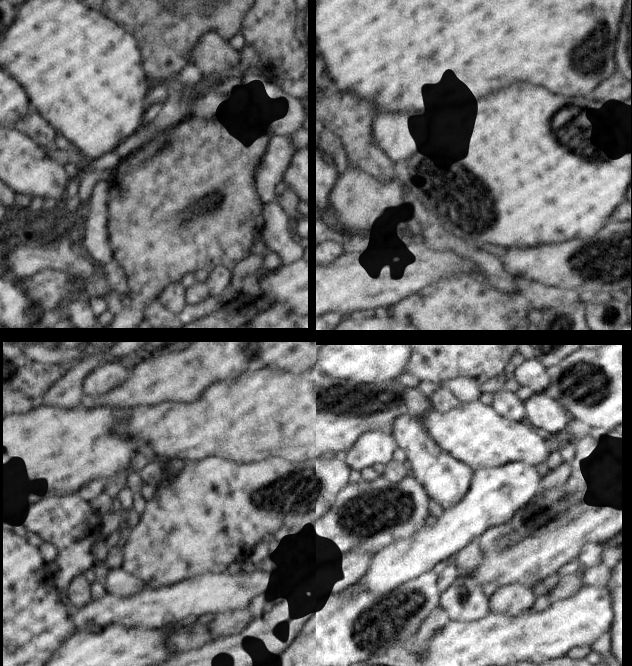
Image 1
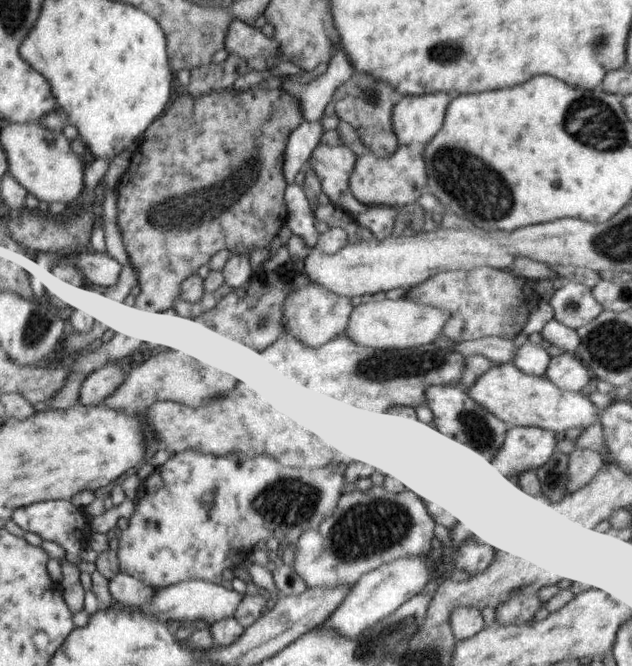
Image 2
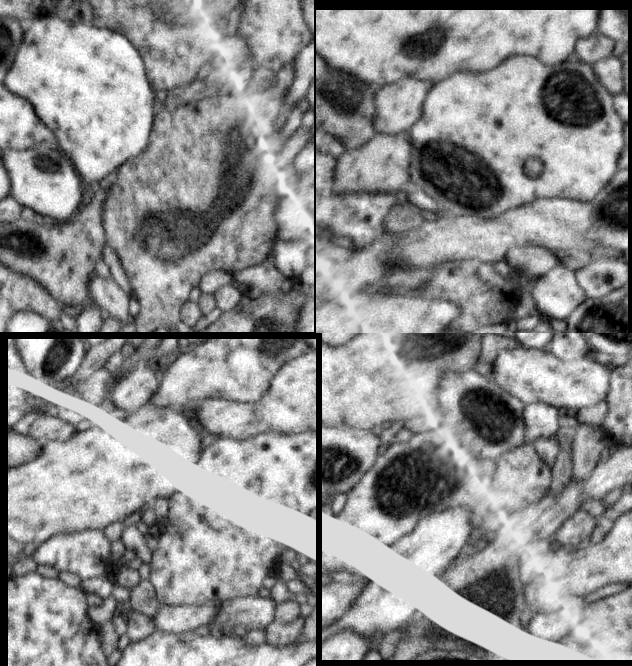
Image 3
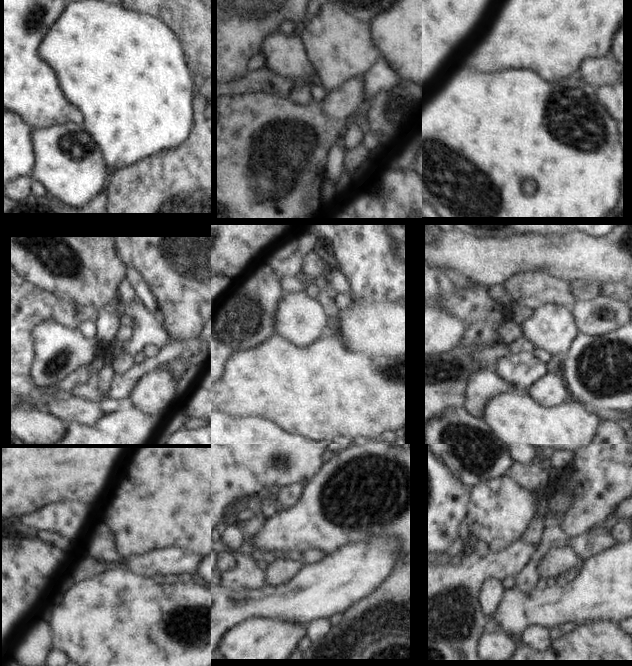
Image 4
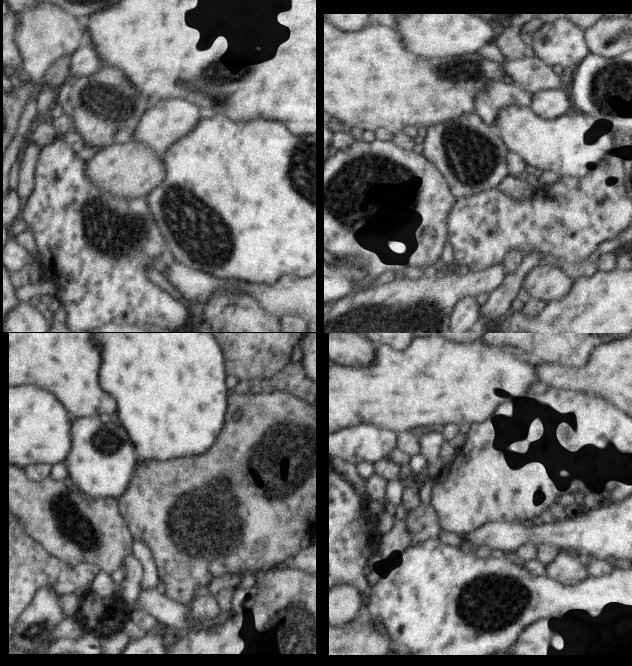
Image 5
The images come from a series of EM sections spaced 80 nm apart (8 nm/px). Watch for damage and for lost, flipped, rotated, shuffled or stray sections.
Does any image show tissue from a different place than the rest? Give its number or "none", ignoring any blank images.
none

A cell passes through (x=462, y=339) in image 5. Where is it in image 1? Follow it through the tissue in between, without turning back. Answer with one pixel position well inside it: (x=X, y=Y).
(x=107, y=376)

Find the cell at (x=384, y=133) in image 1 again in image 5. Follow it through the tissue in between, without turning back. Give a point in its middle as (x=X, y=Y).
(x=168, y=120)

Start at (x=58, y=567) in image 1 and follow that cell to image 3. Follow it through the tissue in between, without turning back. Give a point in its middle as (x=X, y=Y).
(x=89, y=554)

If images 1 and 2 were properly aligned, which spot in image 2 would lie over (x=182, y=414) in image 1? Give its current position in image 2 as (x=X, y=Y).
(x=172, y=419)

